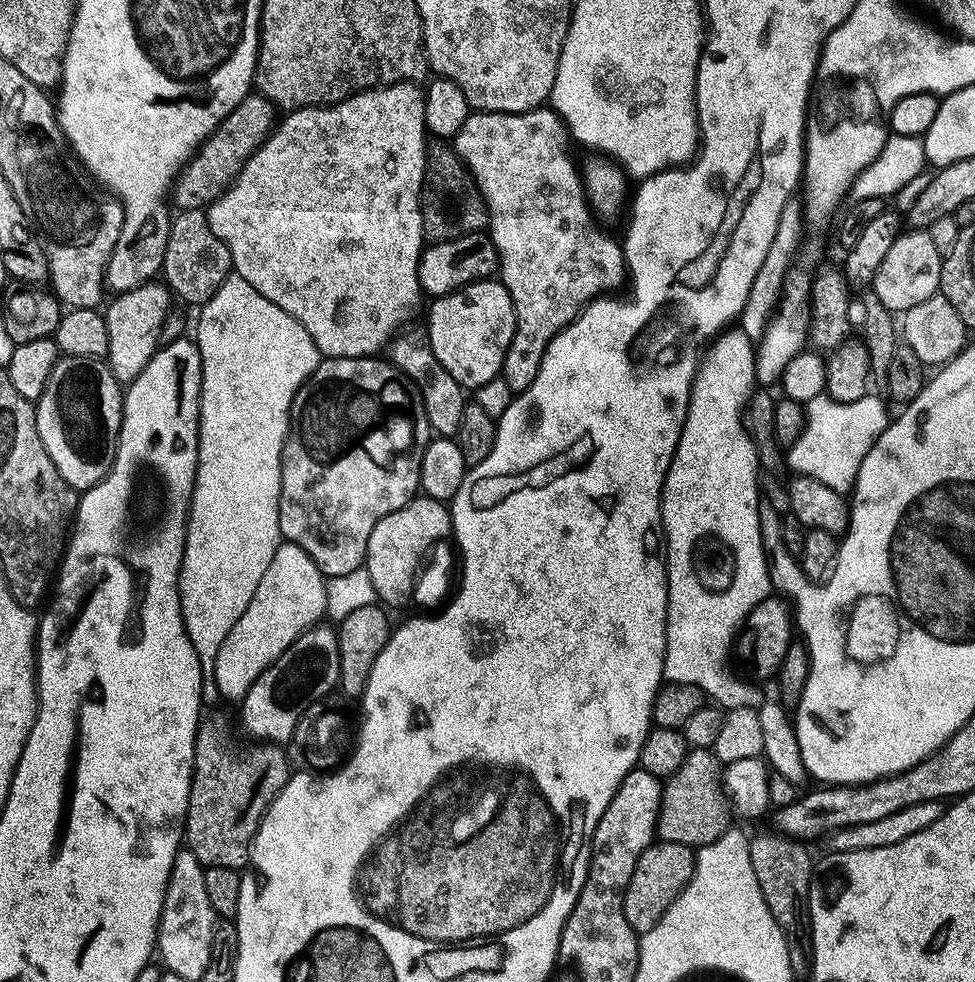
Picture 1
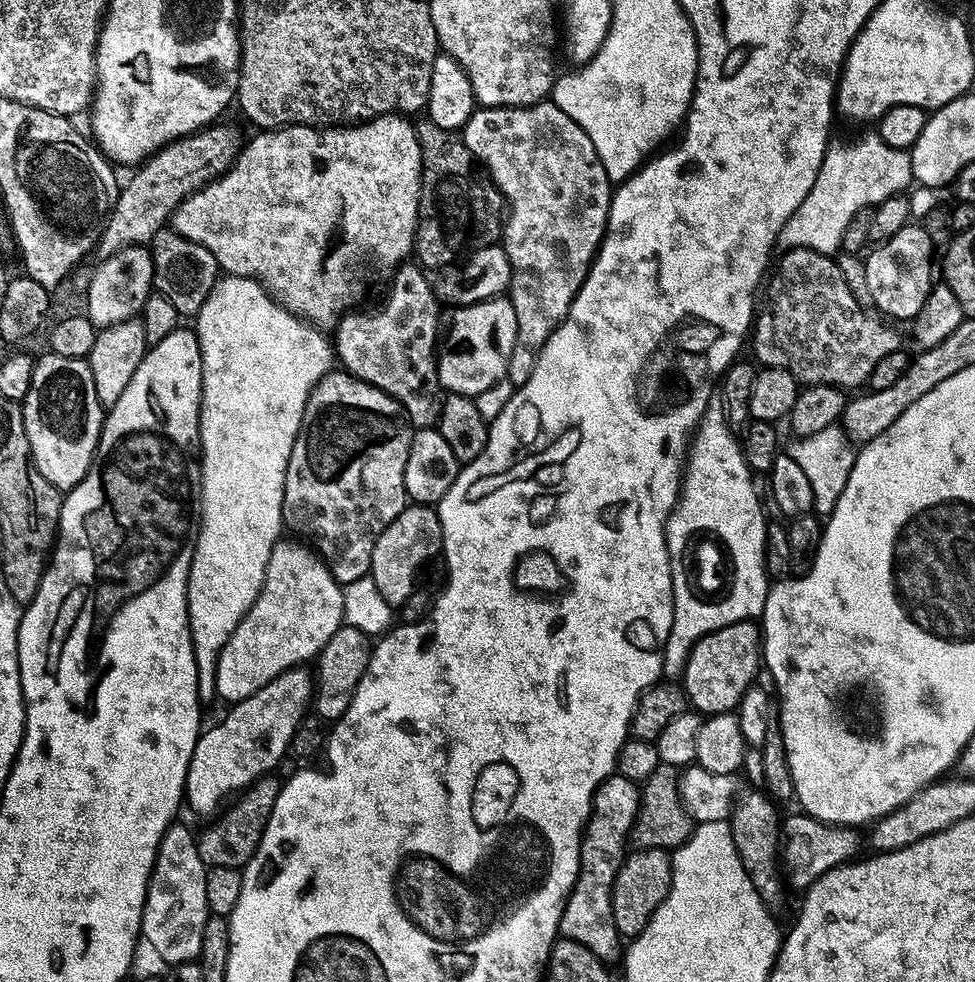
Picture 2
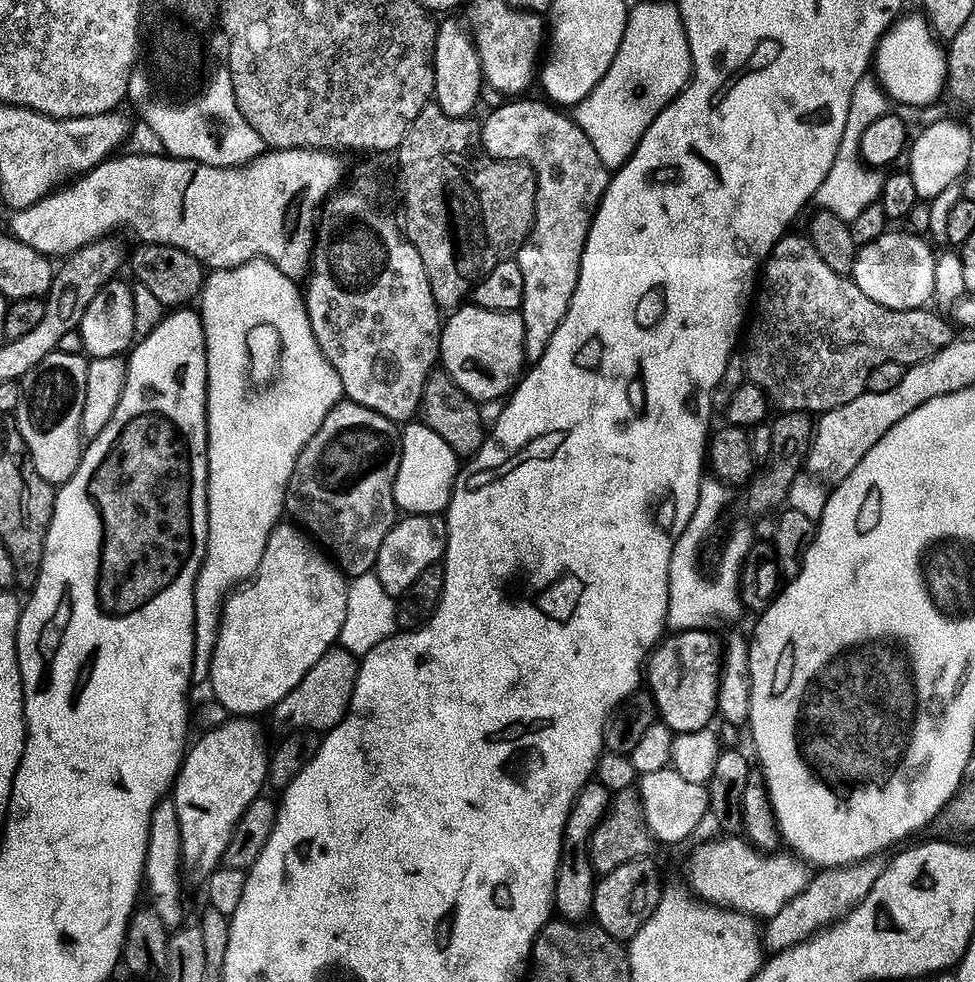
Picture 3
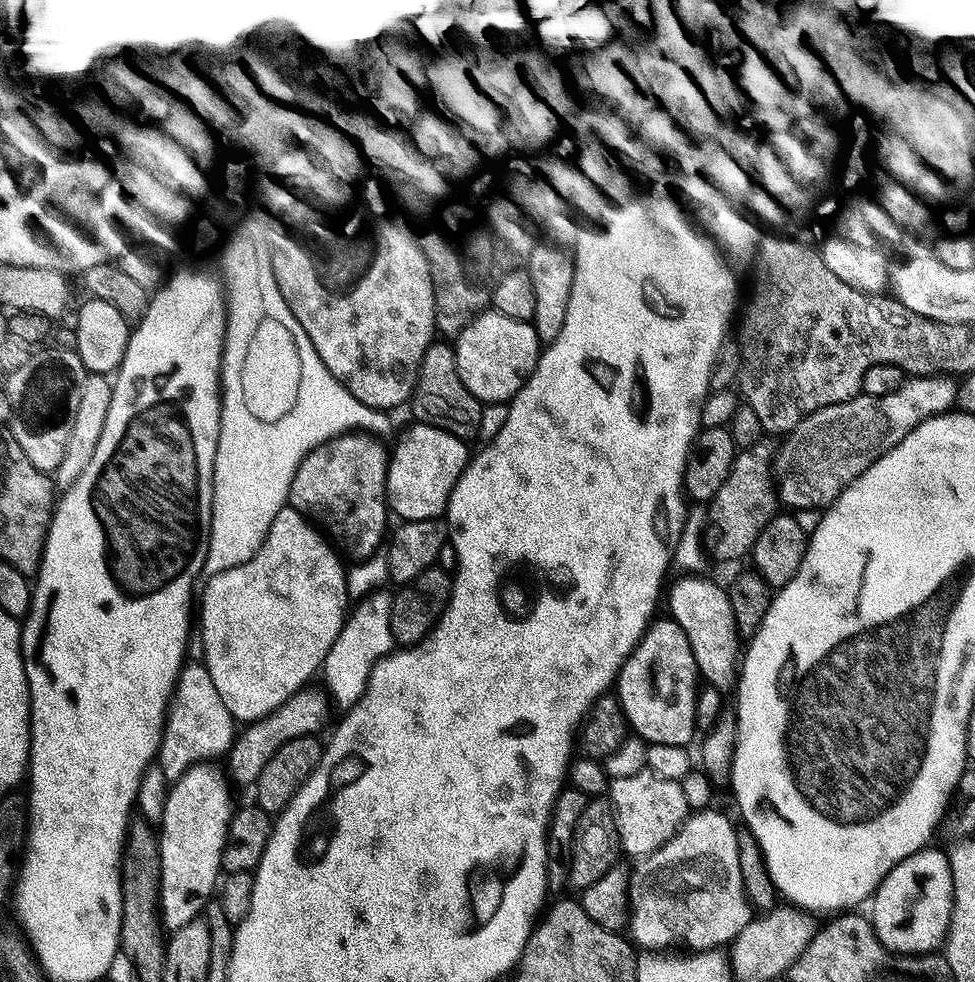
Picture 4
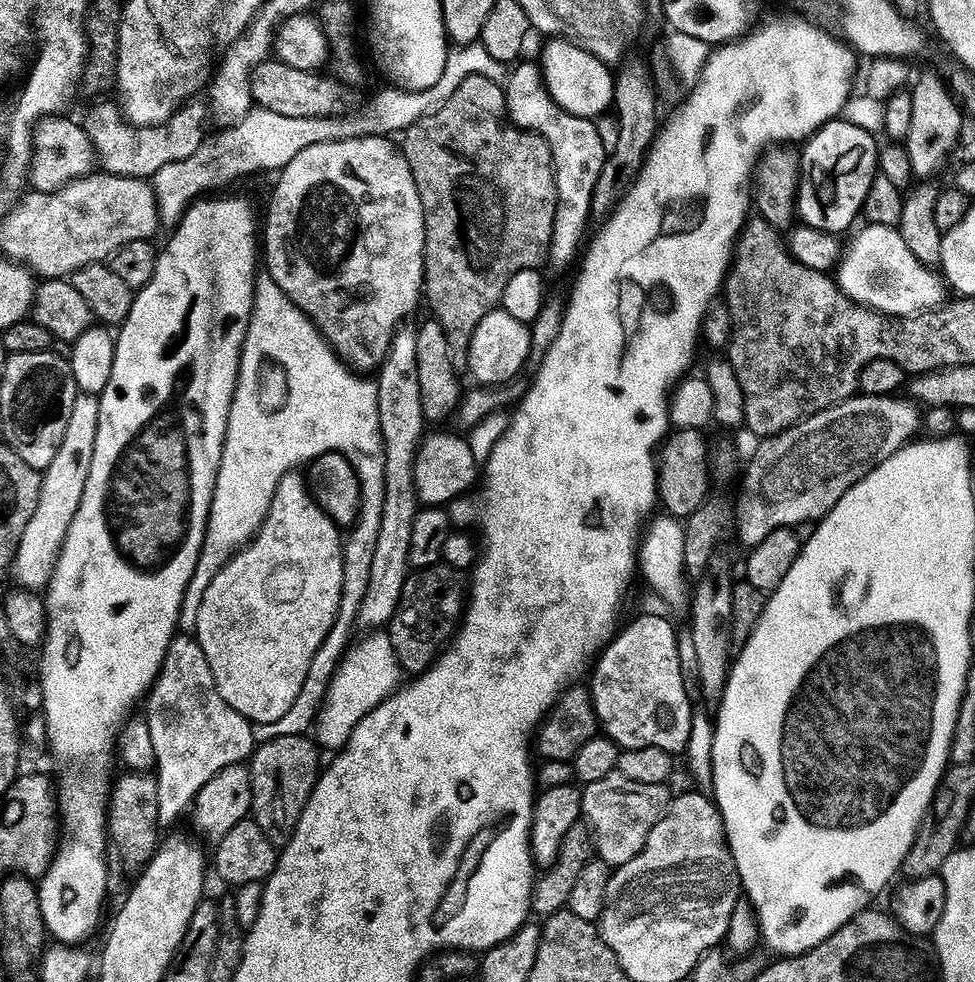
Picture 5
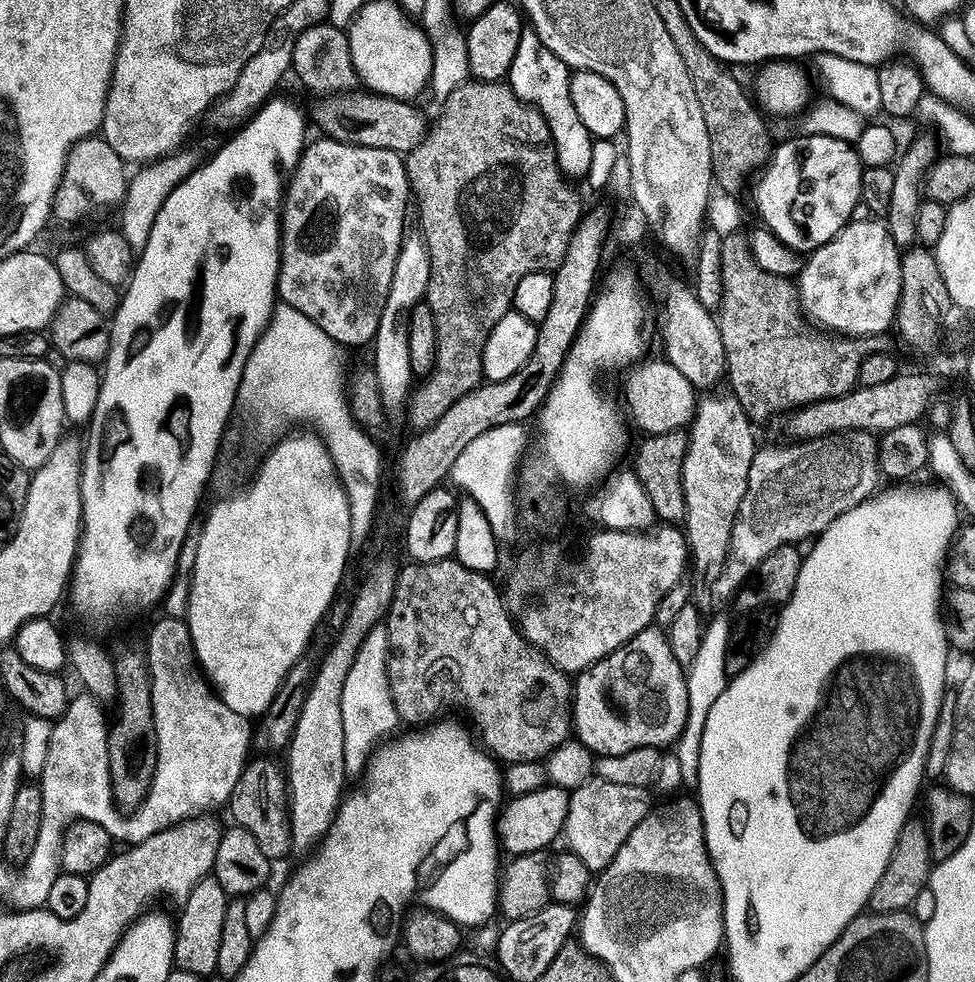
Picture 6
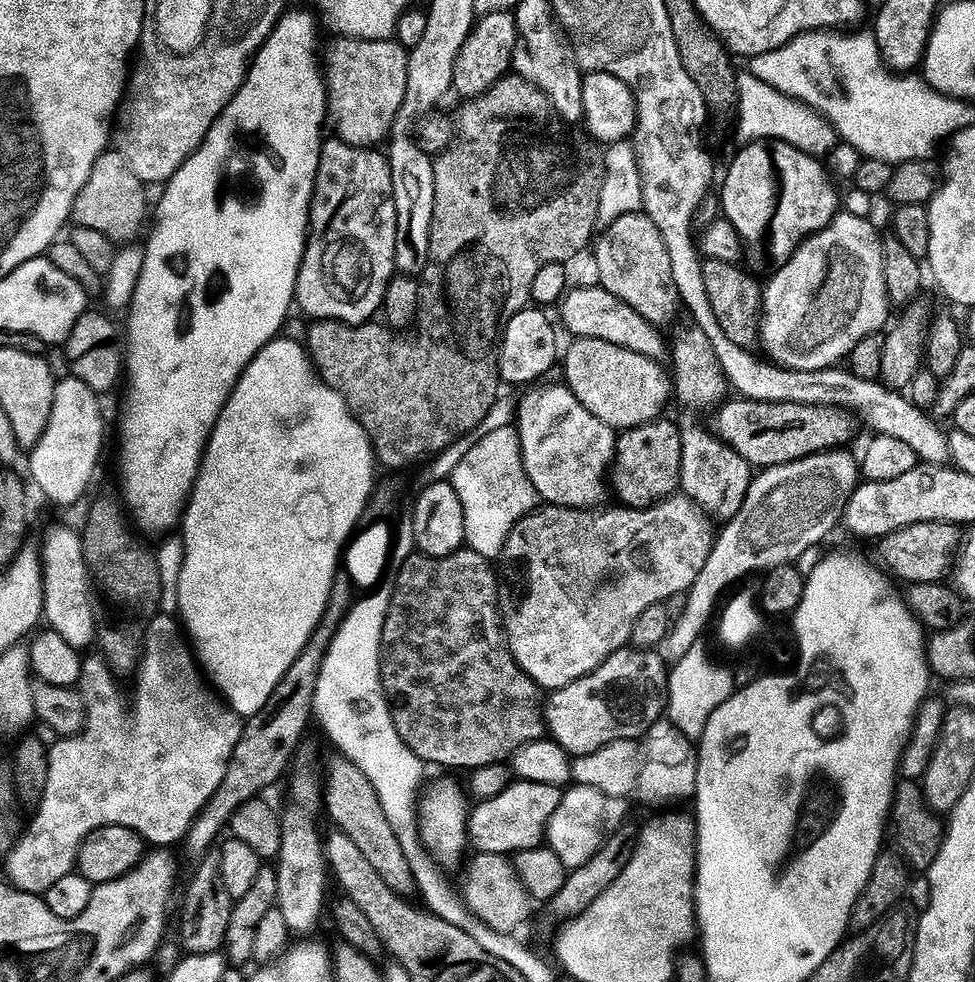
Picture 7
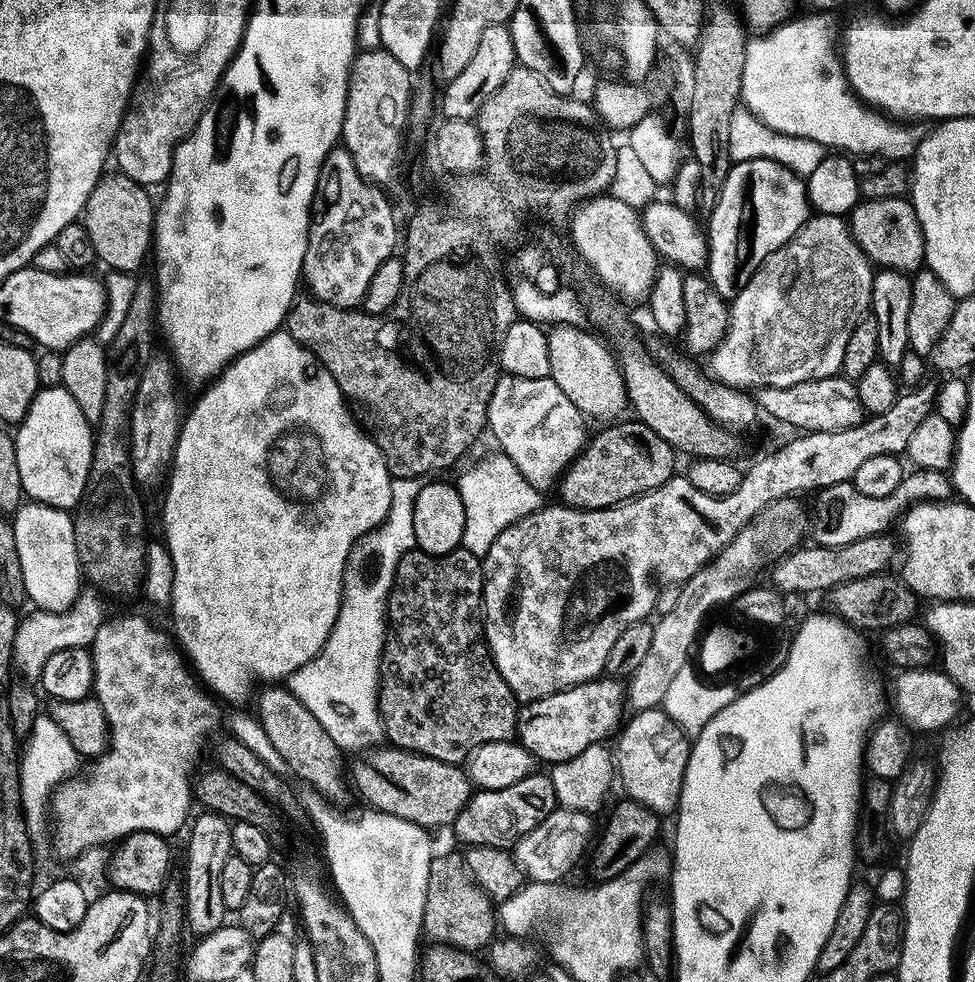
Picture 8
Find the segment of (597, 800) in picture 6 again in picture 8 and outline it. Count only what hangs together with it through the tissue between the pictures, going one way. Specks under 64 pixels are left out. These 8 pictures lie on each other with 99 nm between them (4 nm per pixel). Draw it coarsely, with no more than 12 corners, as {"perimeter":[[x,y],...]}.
{"perimeter":[[557,807],[512,853],[533,883],[563,881],[594,828]]}

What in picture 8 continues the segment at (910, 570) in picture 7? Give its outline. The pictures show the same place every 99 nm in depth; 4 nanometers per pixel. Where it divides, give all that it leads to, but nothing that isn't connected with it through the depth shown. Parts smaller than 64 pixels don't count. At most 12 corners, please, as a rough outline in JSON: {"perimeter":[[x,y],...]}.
{"perimeter":[[880,533],[797,547],[771,569],[781,593],[829,591],[885,573],[898,544]]}

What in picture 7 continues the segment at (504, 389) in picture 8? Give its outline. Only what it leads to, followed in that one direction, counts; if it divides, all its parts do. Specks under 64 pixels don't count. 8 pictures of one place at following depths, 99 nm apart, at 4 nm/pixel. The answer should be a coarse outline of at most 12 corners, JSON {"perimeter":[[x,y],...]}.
{"perimeter":[[567,385],[514,420],[543,503],[601,505],[617,433]]}

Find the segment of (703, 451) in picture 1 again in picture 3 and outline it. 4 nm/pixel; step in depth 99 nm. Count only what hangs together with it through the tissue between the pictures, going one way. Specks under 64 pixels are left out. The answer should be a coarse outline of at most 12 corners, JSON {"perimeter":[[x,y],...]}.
{"perimeter":[[708,478],[670,554],[668,622],[703,629],[742,612],[741,569],[754,548],[740,524],[714,567],[700,543],[728,504]]}

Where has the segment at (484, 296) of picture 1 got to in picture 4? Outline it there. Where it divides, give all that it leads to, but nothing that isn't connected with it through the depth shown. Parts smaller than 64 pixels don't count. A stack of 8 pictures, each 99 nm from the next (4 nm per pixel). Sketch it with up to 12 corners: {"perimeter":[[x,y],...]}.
{"perimeter":[[495,310],[455,337],[458,374],[505,403],[540,361],[536,327]]}

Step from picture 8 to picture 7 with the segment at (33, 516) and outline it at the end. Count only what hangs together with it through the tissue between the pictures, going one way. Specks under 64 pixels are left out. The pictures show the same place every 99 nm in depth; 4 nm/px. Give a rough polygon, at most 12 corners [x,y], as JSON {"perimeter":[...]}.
{"perimeter":[[54,526],[40,546],[43,619],[66,644],[95,641],[80,535]]}

